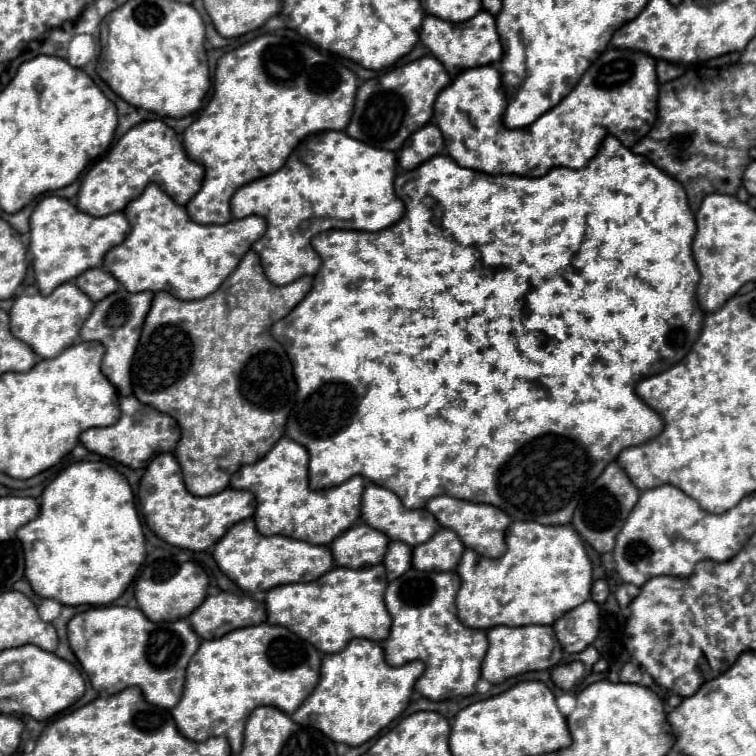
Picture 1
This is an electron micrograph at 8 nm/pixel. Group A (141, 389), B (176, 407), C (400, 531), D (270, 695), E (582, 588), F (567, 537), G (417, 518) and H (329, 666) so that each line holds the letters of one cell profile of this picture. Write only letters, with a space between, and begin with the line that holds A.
A B
C G
D
E F
H

